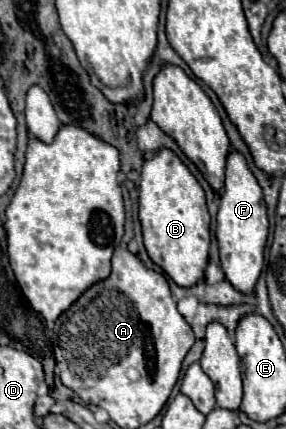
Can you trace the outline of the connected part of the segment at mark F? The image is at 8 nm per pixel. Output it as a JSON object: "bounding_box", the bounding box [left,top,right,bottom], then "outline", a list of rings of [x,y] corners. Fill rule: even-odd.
{"bounding_box":[217,150,269,292],"outline":[[[231,150],[225,166],[225,186],[221,190],[221,204],[217,212],[217,242],[221,254],[221,268],[225,278],[237,286],[241,292],[253,292],[255,282],[263,268],[263,250],[269,234],[267,206],[263,200],[263,190],[257,184],[257,178],[249,170],[245,156],[237,150]]]}

